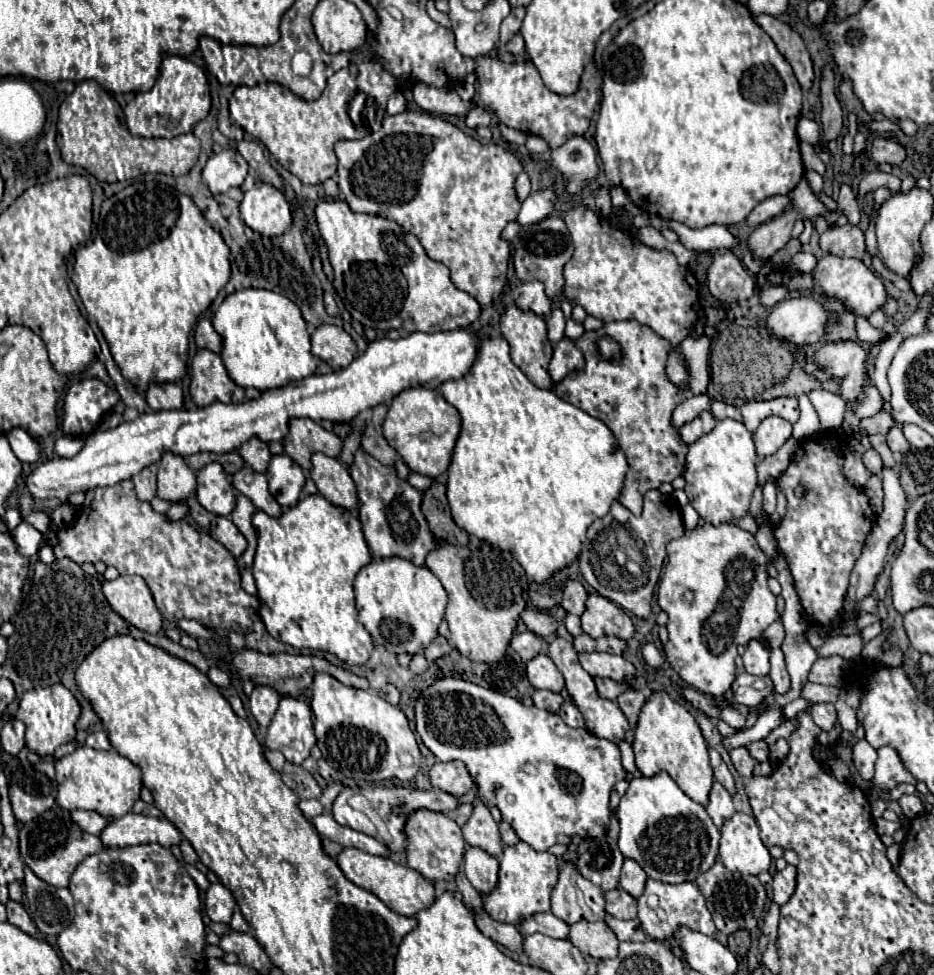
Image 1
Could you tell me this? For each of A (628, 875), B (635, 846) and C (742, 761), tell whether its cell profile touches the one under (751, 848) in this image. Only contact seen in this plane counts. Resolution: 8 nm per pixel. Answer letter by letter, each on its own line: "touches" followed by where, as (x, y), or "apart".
A: apart
B: touches (718, 843)
C: apart

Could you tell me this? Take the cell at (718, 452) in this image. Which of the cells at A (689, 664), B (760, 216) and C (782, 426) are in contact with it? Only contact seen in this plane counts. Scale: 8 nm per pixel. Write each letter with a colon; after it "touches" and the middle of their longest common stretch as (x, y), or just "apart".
A: touches (720, 524)
B: apart
C: touches (754, 444)

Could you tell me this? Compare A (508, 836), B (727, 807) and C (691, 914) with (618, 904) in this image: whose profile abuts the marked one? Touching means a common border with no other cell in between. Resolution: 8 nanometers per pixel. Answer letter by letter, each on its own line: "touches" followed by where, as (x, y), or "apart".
A: apart
B: apart
C: touches (636, 908)

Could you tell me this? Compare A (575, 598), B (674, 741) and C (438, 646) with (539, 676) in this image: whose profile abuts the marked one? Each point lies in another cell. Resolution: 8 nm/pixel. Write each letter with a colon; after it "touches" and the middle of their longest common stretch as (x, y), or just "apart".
A: apart
B: apart
C: apart

